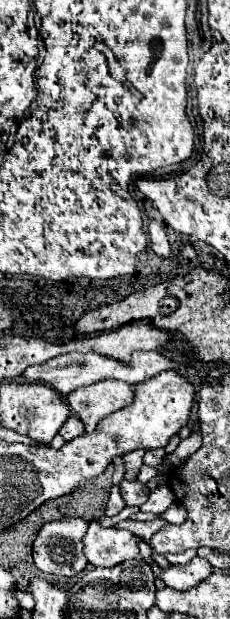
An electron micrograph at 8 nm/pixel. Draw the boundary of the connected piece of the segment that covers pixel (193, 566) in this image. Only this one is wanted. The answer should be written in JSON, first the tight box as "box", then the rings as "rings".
{"box":[162,556,214,590],"rings":[[[196,556],[186,566],[172,566],[168,570],[164,570],[162,580],[166,586],[170,586],[174,590],[190,590],[190,588],[198,586],[204,578],[208,578],[208,574],[212,574],[212,572],[214,572],[214,566],[206,558]]]}

